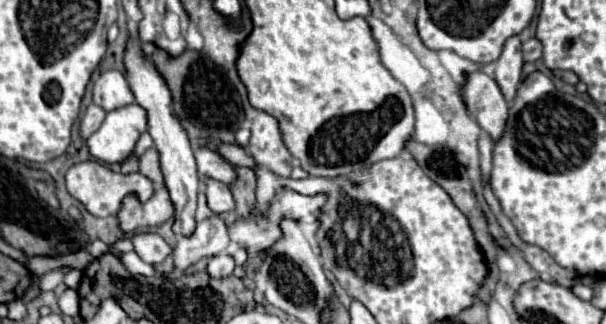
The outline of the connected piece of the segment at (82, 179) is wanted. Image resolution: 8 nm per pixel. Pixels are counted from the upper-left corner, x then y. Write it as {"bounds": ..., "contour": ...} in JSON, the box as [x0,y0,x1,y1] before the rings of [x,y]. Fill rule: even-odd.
{"bounds":[67,161,155,217],"contour":[[[83,161],[73,165],[67,171],[67,191],[79,199],[89,213],[93,213],[95,217],[109,217],[115,215],[115,211],[119,211],[123,199],[127,195],[139,195],[139,199],[143,199],[143,203],[147,199],[151,199],[151,195],[155,193],[153,183],[141,175],[141,173],[131,173],[131,175],[121,175],[121,173],[113,173],[109,167],[97,163],[97,161]]]}

